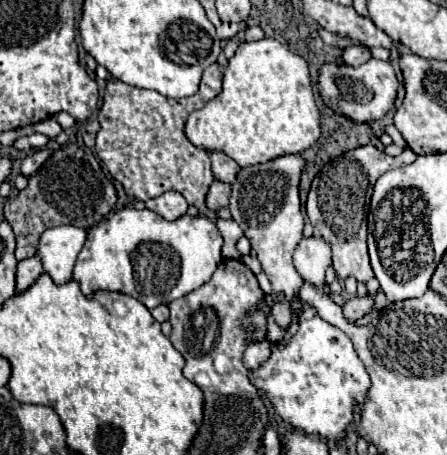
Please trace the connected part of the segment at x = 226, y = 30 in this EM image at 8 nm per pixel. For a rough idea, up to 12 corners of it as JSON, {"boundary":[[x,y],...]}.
{"boundary":[[246,22],[222,24],[216,28],[216,38],[228,40],[236,36],[240,28],[246,28]]}

